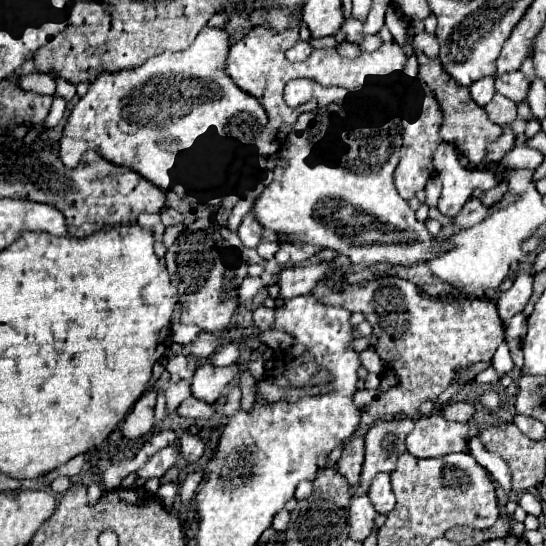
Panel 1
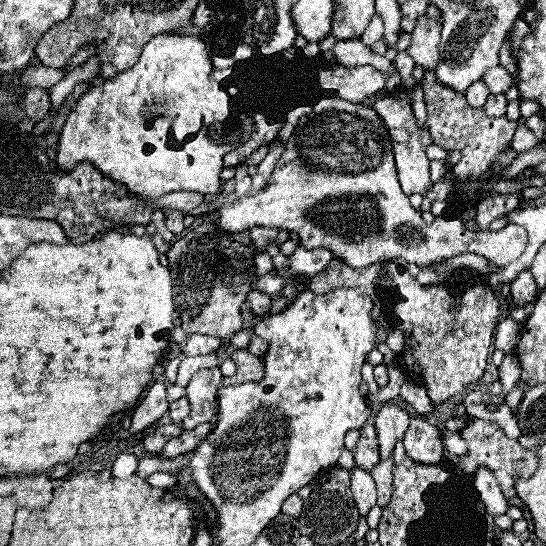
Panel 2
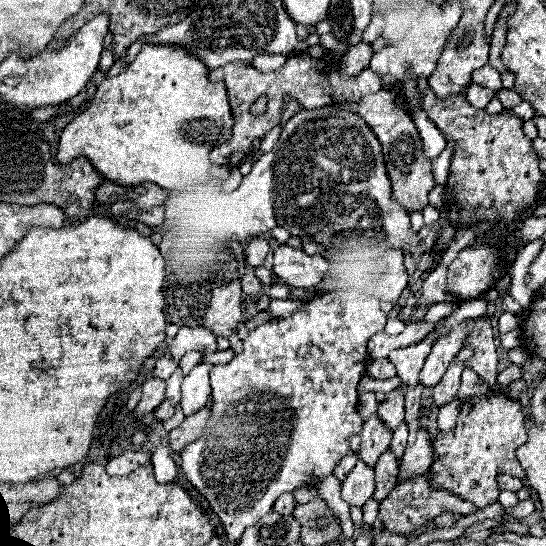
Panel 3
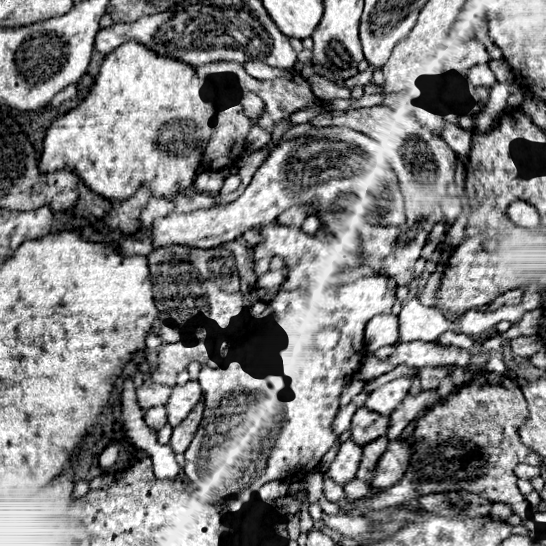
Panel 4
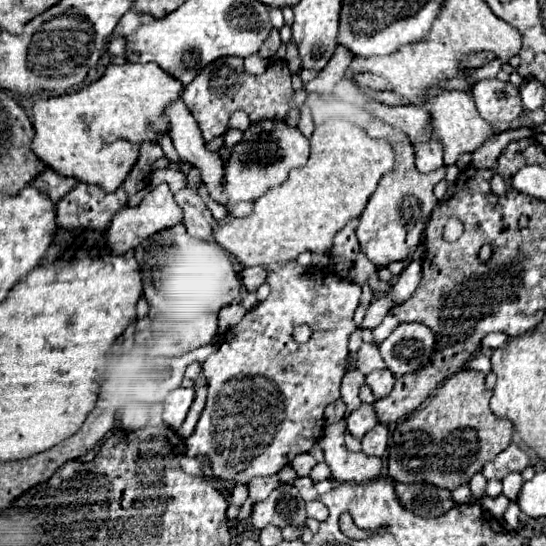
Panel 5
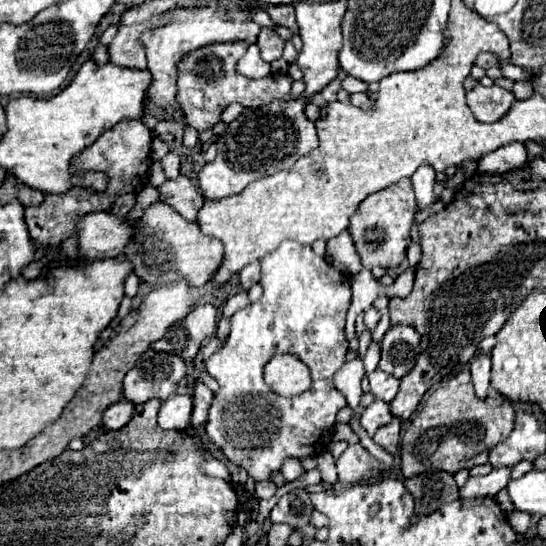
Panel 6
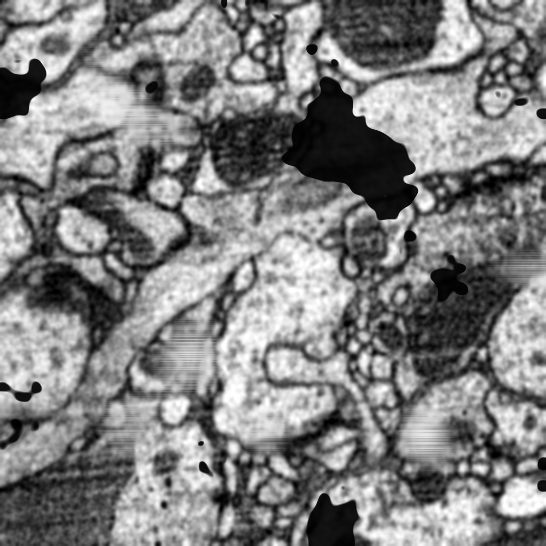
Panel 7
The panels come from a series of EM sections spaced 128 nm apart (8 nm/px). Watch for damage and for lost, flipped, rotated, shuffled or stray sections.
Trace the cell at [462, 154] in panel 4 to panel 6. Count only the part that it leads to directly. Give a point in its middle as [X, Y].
[523, 90]

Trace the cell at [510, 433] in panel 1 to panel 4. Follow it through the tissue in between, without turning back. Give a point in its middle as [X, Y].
[472, 442]

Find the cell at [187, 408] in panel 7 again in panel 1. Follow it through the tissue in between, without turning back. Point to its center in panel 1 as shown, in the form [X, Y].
[209, 381]

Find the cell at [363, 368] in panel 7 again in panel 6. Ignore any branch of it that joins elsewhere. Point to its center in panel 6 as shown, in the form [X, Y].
[373, 357]

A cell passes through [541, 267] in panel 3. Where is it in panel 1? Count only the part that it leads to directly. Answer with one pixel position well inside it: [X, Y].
[511, 303]

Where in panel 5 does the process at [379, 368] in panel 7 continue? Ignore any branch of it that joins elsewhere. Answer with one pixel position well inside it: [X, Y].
[382, 382]

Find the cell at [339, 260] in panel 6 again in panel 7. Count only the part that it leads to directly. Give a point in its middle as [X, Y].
[350, 266]

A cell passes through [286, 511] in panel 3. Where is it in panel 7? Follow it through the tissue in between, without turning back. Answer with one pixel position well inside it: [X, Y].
[258, 475]

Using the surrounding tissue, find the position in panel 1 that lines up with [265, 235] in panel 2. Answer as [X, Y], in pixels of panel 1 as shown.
[257, 239]

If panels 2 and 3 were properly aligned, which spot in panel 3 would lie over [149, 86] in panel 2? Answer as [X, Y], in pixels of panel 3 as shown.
[152, 84]

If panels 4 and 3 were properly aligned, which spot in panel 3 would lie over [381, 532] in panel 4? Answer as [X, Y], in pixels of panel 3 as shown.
[394, 538]

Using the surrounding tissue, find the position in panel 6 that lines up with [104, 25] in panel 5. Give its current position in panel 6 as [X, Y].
[87, 31]

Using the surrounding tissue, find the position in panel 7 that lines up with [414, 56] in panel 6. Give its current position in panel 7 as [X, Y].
[417, 49]

